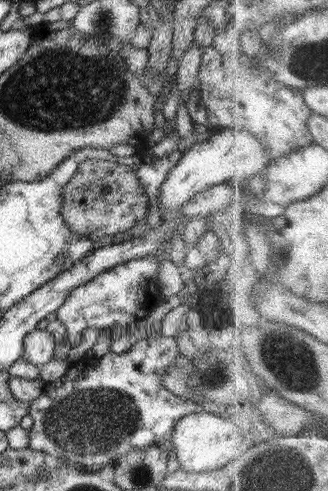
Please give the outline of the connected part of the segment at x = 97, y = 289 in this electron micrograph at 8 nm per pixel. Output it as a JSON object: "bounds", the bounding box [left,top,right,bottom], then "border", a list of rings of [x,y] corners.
{"bounds":[55,255,157,346],"border":[[[147,255],[118,264],[74,289],[55,313],[57,320],[64,324],[67,330],[67,340],[72,346],[80,344],[83,340],[83,330],[86,328],[124,327],[138,322],[136,312],[140,312],[141,306],[146,304],[146,289],[150,281],[156,282],[157,269],[156,256]]]}

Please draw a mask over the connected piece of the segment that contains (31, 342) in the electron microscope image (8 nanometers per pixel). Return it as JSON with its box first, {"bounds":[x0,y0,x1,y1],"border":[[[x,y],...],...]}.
{"bounds":[21,329,58,368],"border":[[[34,329],[23,340],[23,355],[21,356],[39,368],[53,359],[54,352],[58,348],[55,338],[46,330]]]}

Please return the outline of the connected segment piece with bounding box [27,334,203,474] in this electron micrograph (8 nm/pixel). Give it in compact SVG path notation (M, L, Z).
M152 334L139 340L122 354L108 351L101 357L85 356L71 364L62 378L45 383L44 392L29 402L27 414L32 416L33 425L27 430L27 447L66 459L70 464L80 465L87 470L106 474L119 456L134 449L161 445L165 440L171 440L173 428L180 418L199 413L203 409L198 402L175 396L162 385L166 369L178 355L180 351L176 337Z

